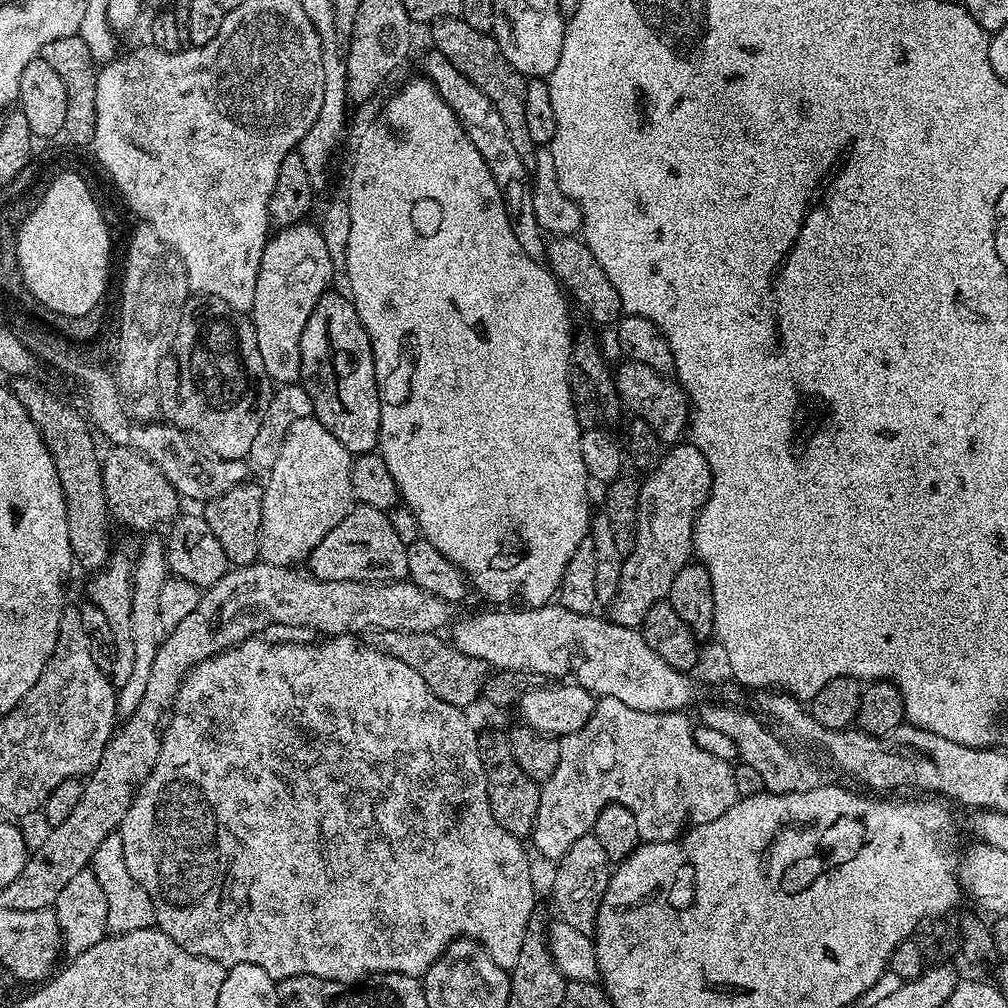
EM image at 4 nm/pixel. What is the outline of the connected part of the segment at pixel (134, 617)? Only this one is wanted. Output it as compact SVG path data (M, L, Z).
M152 536L141 546L140 553L132 560L130 638L134 642L134 666L130 666L130 670L123 677L124 685L119 685L116 694L117 717L132 716L138 702L142 702L142 694L146 694L146 682L150 682L150 666L154 662L154 654L158 654L162 639L162 629L158 618L158 598L162 594L162 586L169 578L170 569L165 541Z

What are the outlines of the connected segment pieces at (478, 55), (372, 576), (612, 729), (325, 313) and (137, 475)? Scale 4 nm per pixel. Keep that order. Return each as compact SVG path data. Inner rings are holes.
M444 16L440 20L431 21L430 28L432 28L432 44L436 47L433 49L448 59L454 70L461 72L470 82L474 82L474 86L478 86L482 94L486 94L494 110L498 110L498 118L502 118L510 142L514 142L514 150L518 150L524 164L531 165L534 160L534 145L526 122L528 85L526 77L518 70L514 70L510 62L506 62L496 39L485 29L483 32L483 27L472 24L467 18Z
M357 503L308 556L307 571L320 580L395 582L405 579L408 544L388 516L391 515L383 508Z
M599 697L586 726L574 734L559 737L558 767L548 780L540 784L538 814L534 818L530 843L546 859L559 862L578 838L591 833L593 821L590 812L588 816L588 800L621 804L630 810L644 842L674 840L689 826L714 822L718 814L726 814L738 799L734 790L733 765L722 762L722 758L713 758L699 748L692 733L693 721L688 721L684 715L683 711L630 710L630 706L618 702L618 698Z
M335 290L318 298L318 306L310 314L300 339L300 380L312 403L312 415L346 450L353 454L377 451L380 443L380 409L376 391L376 371L372 357L372 339L366 334L358 318L358 310L347 295L339 296Z
M112 446L107 450L109 452L103 453L100 462L107 511L113 517L116 515L122 523L140 530L152 528L156 523L171 525L181 511L179 508L182 498L176 493L166 474L162 474L162 470L158 470L152 459L142 455L138 448Z

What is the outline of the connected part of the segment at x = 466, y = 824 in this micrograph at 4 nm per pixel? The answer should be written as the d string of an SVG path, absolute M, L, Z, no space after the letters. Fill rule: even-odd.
M329 635L321 639L324 640L321 644L275 644L272 640L260 639L264 638L246 639L225 652L216 653L209 660L204 660L183 673L172 701L171 715L167 717L162 728L158 762L136 791L130 810L126 810L124 820L120 823L118 835L122 838L122 854L126 854L126 870L130 870L130 878L134 878L134 882L138 882L138 886L142 886L146 894L150 894L150 902L154 902L156 924L160 931L174 938L178 946L190 950L190 954L205 956L225 966L233 964L262 966L262 970L266 970L266 974L270 974L277 982L291 976L317 976L323 980L337 980L343 984L355 985L365 978L375 978L386 972L420 978L423 977L425 970L442 955L446 946L450 946L452 940L461 938L476 940L488 951L490 958L498 962L498 966L511 970L514 962L518 962L518 954L522 950L522 938L526 938L526 926L533 912L538 908L536 888L532 885L532 864L528 861L523 846L520 845L523 843L506 830L502 830L502 826L498 826L490 810L486 770L482 770L480 757L480 737L477 729L472 729L472 724L468 721L469 713L463 708L438 698L438 694L434 694L434 690L430 690L430 686L426 686L423 678L411 666L406 666L406 662L398 662L398 658L390 658L386 653L372 647L371 643L364 641L363 644L360 641L363 639L359 635Z

